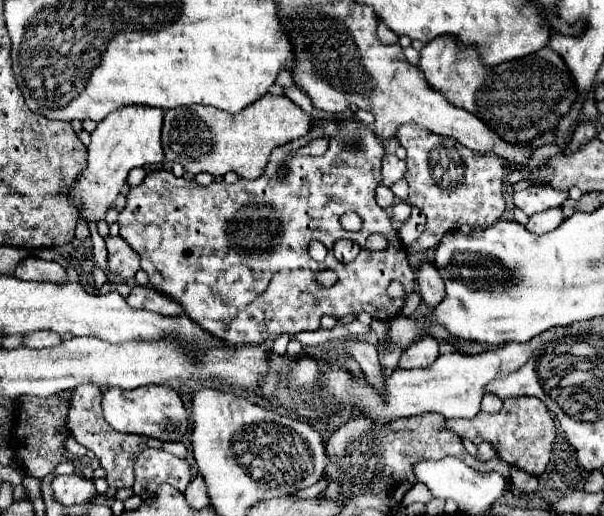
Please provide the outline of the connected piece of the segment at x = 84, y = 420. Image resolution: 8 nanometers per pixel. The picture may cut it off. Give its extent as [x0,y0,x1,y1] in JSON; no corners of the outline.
[68,385,142,489]

